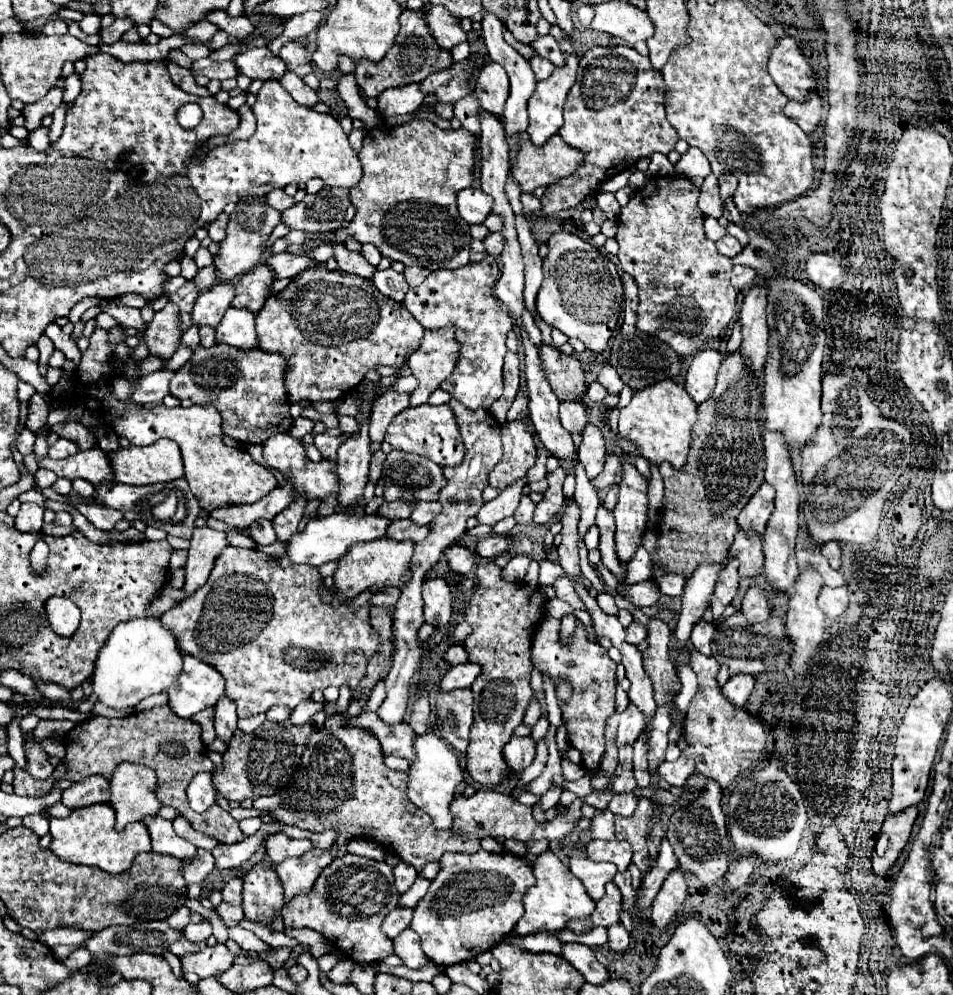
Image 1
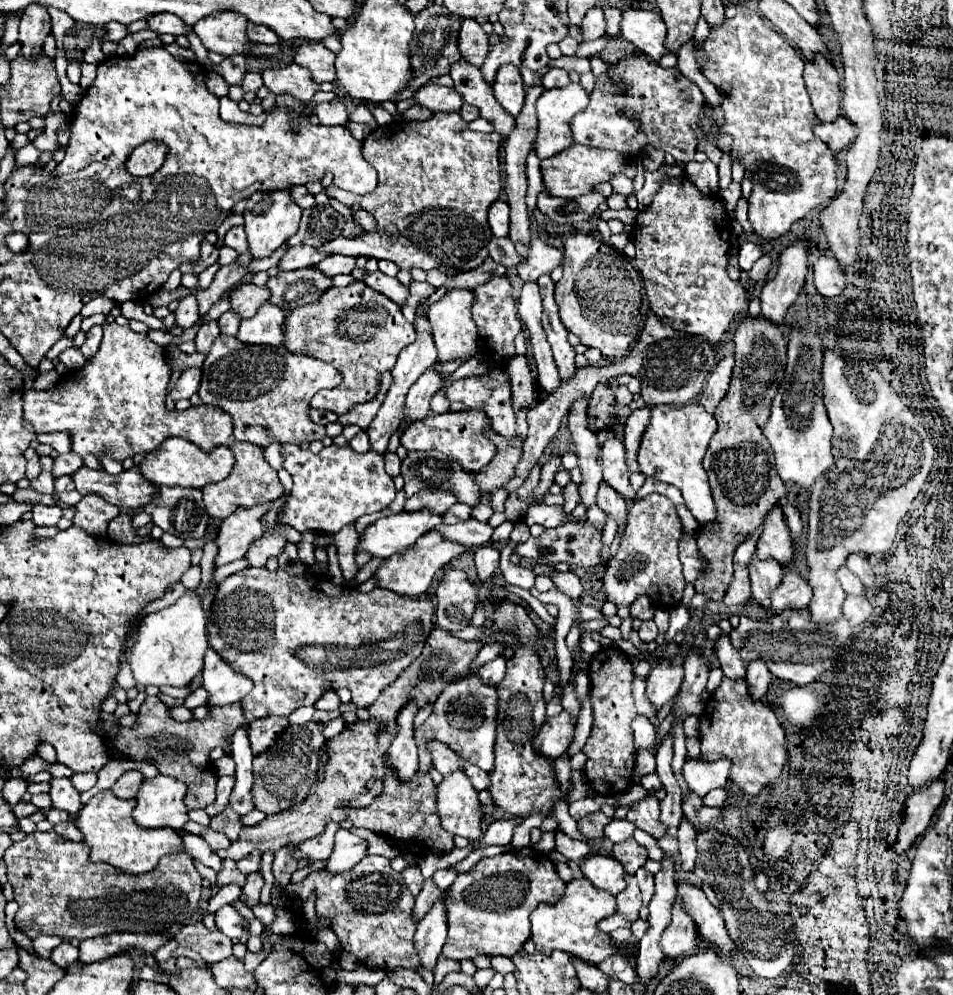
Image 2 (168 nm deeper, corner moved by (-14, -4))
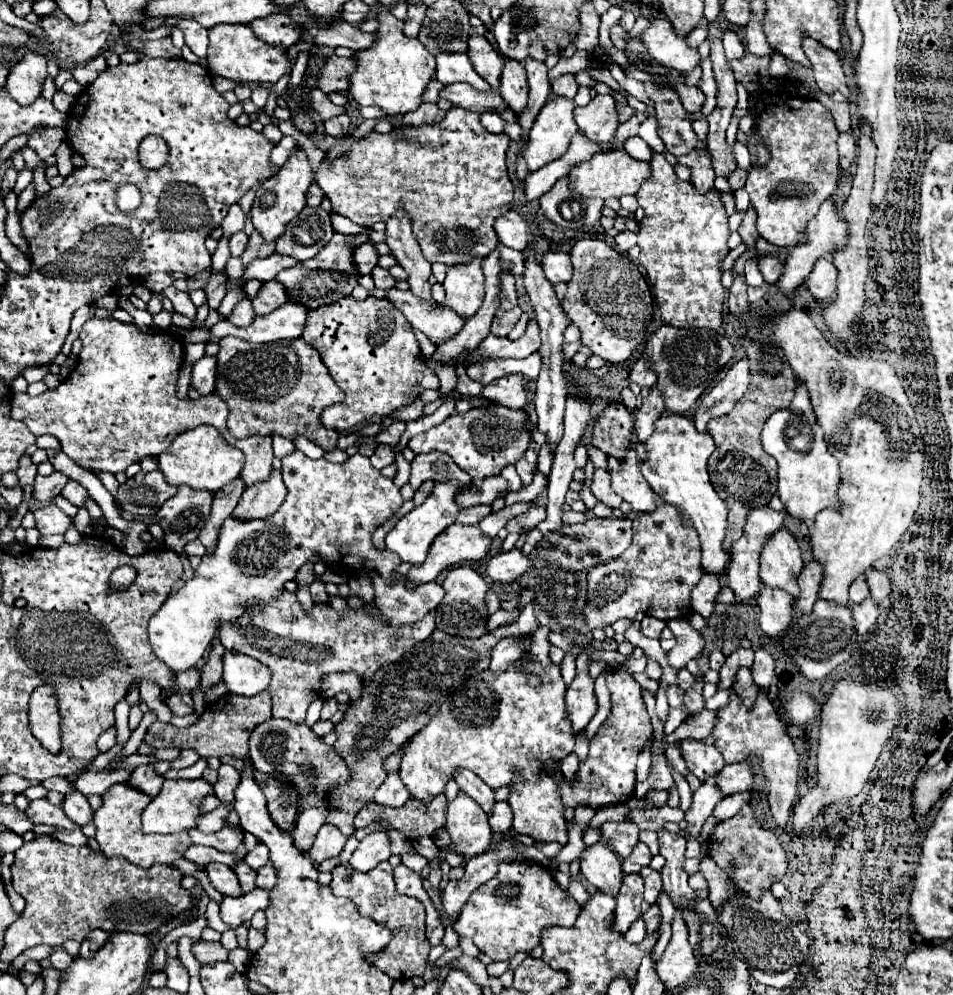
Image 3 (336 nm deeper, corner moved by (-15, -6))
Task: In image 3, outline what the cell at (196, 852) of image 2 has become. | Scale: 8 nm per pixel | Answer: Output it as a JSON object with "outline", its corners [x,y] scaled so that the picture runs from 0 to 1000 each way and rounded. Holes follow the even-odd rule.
{"outline":[[[222,867],[222,869],[216,871],[216,875],[218,875],[218,881],[220,881],[220,887],[233,899],[237,899],[237,902],[252,902],[252,899],[256,899],[254,891],[250,887],[250,881],[248,881],[248,877],[243,877],[241,871],[231,869],[231,867]]]}

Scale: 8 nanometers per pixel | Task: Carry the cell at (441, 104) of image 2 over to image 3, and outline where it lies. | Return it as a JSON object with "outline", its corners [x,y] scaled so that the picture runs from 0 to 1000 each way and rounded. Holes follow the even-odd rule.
{"outline":[[[478,83],[478,85],[466,87],[464,93],[462,93],[462,97],[474,102],[474,106],[487,108],[487,110],[497,112],[497,114],[518,112],[529,122],[544,122],[544,114],[537,114],[537,110],[533,110],[533,104],[525,97],[523,91],[504,93],[502,89],[497,89],[491,83]]]}

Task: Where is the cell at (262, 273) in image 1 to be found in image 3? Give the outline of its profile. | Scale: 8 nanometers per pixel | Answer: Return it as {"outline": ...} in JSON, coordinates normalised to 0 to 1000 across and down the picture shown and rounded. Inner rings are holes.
{"outline":[[[384,228],[380,234],[376,236],[357,236],[350,234],[350,238],[344,242],[344,246],[340,246],[340,250],[325,262],[317,262],[311,268],[298,270],[290,276],[290,280],[294,284],[298,284],[304,303],[308,305],[317,305],[323,311],[334,311],[338,307],[348,307],[359,298],[367,298],[369,290],[376,286],[376,274],[374,274],[374,264],[369,262],[369,250],[376,250],[378,246],[382,246],[386,242],[388,230]]]}

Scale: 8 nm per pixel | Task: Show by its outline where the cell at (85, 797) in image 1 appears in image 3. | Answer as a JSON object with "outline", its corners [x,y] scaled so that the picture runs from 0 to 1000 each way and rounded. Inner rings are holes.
{"outline":[[[147,769],[147,771],[139,777],[136,787],[139,787],[141,791],[145,791],[147,795],[151,795],[153,799],[164,801],[164,797],[168,797],[168,793],[170,793],[172,781],[166,779],[159,769]]]}

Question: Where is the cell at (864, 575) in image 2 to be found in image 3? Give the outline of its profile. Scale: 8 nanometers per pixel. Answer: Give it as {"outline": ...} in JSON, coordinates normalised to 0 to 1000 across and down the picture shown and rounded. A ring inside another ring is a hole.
{"outline":[[[911,572],[909,580],[911,580],[915,602],[917,604],[928,604],[928,590],[936,590],[934,582],[925,574],[919,574],[919,572]]]}

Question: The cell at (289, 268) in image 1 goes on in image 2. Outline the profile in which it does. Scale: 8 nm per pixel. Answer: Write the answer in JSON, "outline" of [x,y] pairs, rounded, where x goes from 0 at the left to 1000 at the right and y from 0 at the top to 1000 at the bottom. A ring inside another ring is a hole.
{"outline":[[[345,256],[335,266],[331,266],[333,272],[339,272],[339,276],[349,278],[356,274],[368,274],[373,270],[373,258],[360,258],[360,256]]]}

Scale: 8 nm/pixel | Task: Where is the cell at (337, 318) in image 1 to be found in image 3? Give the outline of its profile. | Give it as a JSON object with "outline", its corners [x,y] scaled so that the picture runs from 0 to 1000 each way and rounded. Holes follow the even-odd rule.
{"outline":[[[361,298],[350,307],[327,311],[323,313],[317,341],[334,351],[353,387],[363,395],[361,405],[348,407],[338,415],[338,425],[346,431],[363,433],[384,419],[405,419],[411,411],[430,407],[443,393],[462,389],[460,379],[445,369],[432,329],[407,301],[386,298],[374,303]]]}

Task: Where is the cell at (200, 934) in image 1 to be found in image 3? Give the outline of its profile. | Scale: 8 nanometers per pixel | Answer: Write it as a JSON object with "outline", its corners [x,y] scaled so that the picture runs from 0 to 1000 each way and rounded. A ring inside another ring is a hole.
{"outline":[[[267,893],[250,904],[235,902],[235,906],[231,910],[231,920],[233,920],[235,928],[239,928],[243,934],[248,934],[254,928],[262,926],[269,916],[273,916],[273,914],[277,916],[281,912],[281,906],[283,906],[283,895],[279,895],[279,893]]]}

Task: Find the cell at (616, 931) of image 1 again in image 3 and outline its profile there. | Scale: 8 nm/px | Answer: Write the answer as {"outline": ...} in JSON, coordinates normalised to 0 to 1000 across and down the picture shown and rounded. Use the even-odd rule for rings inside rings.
{"outline":[[[684,910],[684,912],[676,918],[676,926],[678,926],[678,938],[690,936],[690,932],[693,932],[693,928],[695,928],[695,920],[693,920],[690,910]]]}

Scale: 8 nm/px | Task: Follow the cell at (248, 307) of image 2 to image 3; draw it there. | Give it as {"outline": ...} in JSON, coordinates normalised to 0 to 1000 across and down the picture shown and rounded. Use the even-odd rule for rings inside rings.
{"outline":[[[285,280],[285,282],[281,282],[273,288],[273,292],[271,292],[269,301],[264,303],[264,307],[267,307],[267,313],[271,317],[277,317],[277,315],[283,315],[283,313],[292,311],[300,303],[302,303],[302,294],[300,294],[298,286],[294,286],[294,282]]]}

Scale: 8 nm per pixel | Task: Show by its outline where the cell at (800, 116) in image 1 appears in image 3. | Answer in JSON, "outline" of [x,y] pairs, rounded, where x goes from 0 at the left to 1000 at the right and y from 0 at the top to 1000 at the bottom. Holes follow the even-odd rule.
{"outline":[[[881,134],[881,138],[879,138],[879,154],[881,154],[881,168],[886,172],[892,170],[892,166],[896,164],[898,152],[900,152],[900,146],[898,146],[896,136],[894,134]]]}

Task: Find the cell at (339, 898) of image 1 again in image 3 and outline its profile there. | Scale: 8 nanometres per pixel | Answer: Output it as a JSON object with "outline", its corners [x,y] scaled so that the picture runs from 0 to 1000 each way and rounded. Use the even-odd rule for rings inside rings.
{"outline":[[[407,865],[399,867],[395,873],[386,877],[378,877],[367,871],[367,867],[359,867],[348,875],[348,897],[353,902],[365,902],[369,904],[376,912],[378,918],[384,922],[390,922],[397,930],[403,930],[409,936],[418,936],[409,950],[390,962],[390,968],[407,978],[411,984],[428,984],[428,982],[443,982],[447,974],[447,962],[451,958],[451,946],[447,944],[447,920],[445,920],[445,910],[434,904],[434,902],[424,902],[418,899],[413,891],[413,881],[411,881],[411,871]]]}

